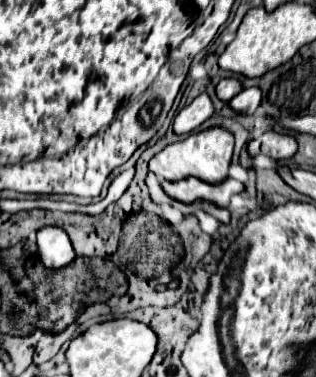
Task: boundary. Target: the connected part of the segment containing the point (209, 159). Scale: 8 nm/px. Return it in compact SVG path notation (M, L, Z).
M209 128L197 134L189 134L187 138L167 144L157 156L153 156L149 160L149 170L169 182L175 180L183 180L187 176L195 176L201 178L203 182L223 182L223 178L227 178L227 170L231 164L231 156L233 156L233 134L223 130L223 128Z

